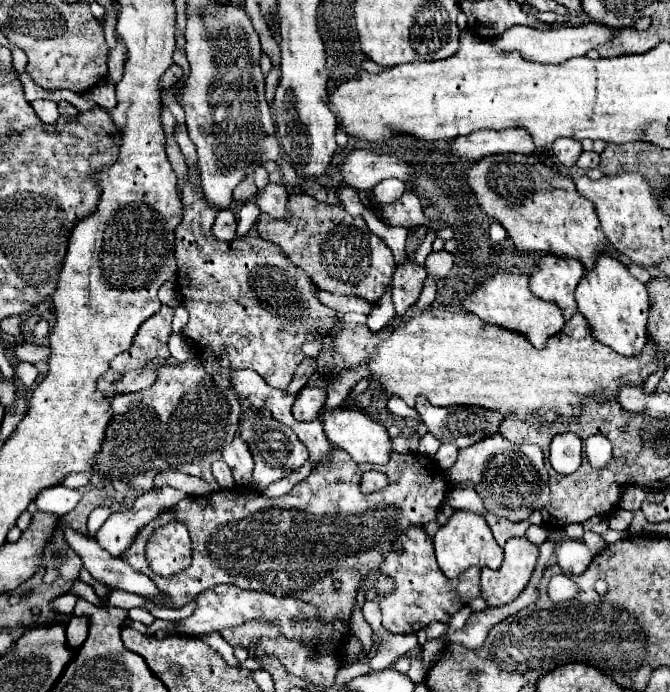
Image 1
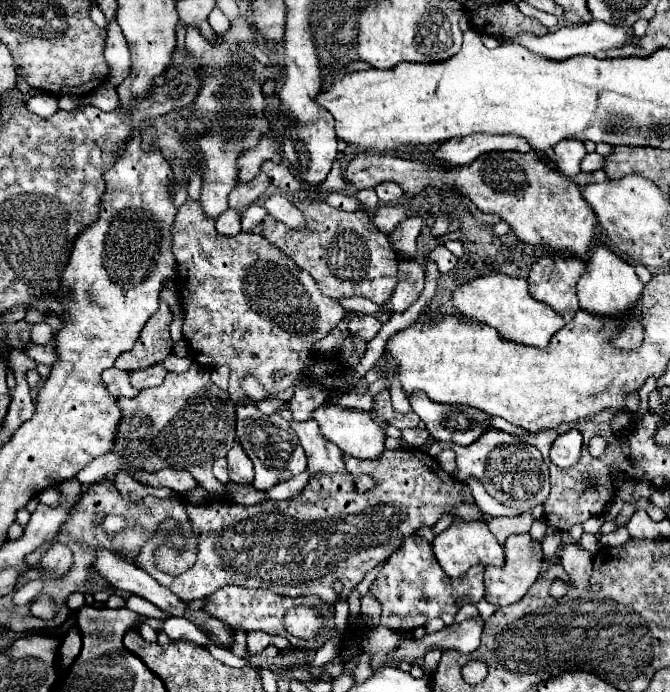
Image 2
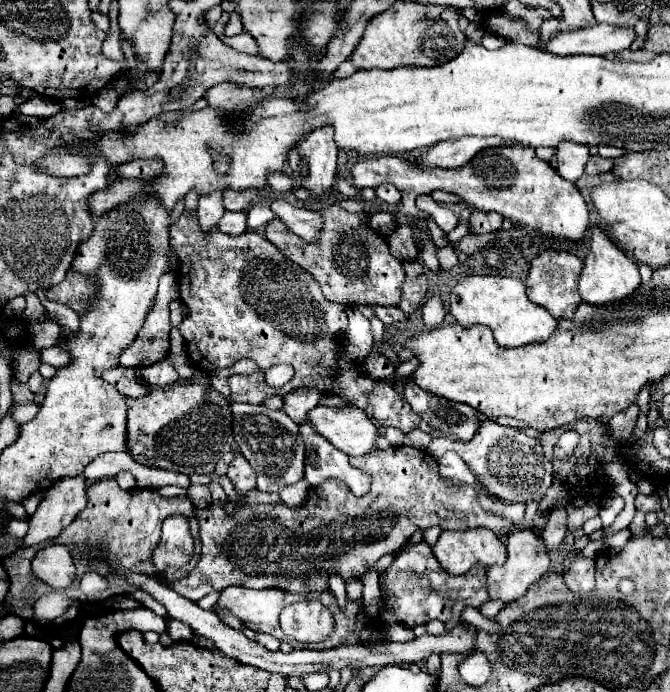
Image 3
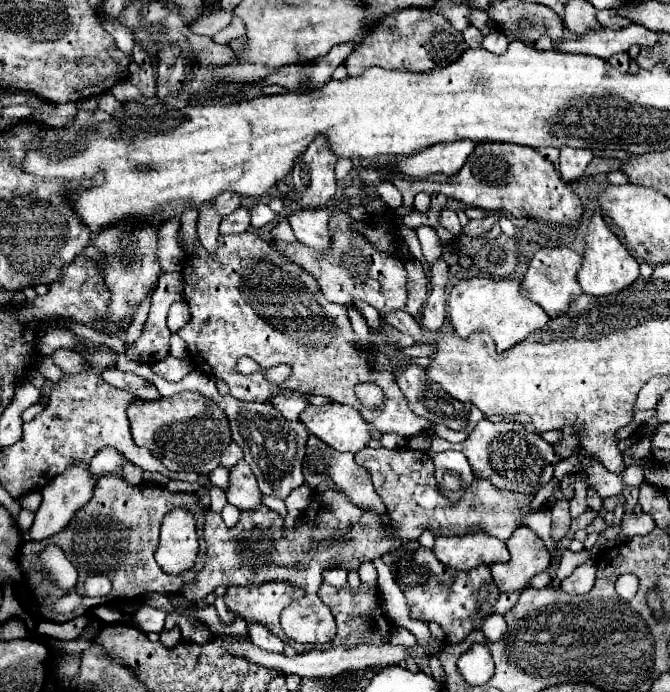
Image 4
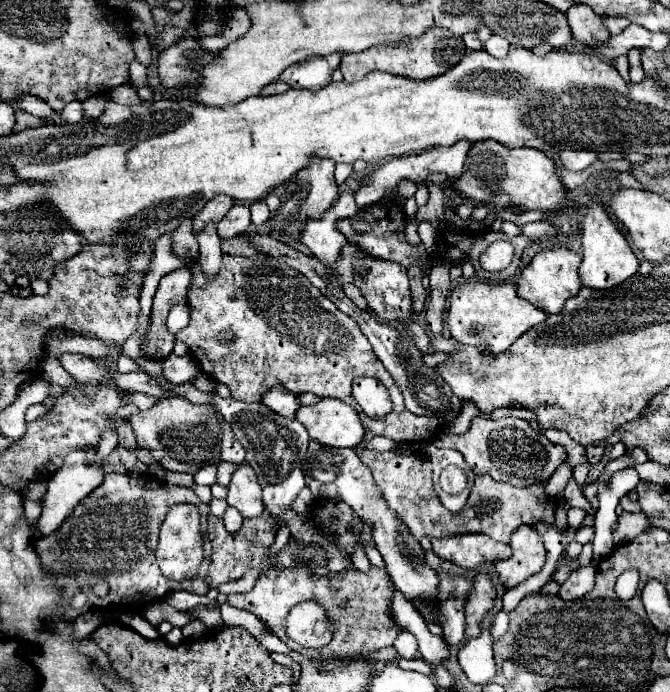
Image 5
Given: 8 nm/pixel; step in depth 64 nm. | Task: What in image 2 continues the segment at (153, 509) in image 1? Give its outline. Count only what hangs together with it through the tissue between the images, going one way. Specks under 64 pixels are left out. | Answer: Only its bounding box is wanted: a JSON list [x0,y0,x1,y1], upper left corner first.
[104,516,126,538]

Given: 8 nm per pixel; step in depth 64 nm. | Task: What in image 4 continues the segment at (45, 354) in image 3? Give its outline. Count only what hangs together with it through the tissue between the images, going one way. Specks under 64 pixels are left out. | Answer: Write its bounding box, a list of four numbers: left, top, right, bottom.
[52,350,86,374]

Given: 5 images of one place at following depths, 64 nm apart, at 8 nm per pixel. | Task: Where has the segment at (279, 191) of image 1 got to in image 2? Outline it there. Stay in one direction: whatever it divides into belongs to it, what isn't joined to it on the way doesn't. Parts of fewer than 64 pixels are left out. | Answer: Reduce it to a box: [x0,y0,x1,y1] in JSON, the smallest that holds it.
[264,194,304,230]

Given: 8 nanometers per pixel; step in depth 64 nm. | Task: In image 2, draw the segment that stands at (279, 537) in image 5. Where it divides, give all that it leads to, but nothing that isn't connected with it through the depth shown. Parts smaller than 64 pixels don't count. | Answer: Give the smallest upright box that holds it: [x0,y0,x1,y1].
[268,472,310,500]

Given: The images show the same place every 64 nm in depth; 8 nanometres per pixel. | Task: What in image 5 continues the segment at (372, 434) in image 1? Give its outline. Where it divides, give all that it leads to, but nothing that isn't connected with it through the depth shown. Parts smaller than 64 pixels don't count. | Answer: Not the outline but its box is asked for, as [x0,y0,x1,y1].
[296,398,364,448]

